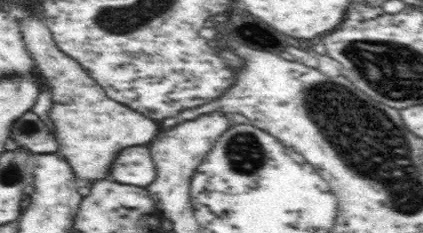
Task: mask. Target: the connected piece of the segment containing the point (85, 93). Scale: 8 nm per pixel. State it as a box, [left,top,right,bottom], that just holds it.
[18,16,161,183]

